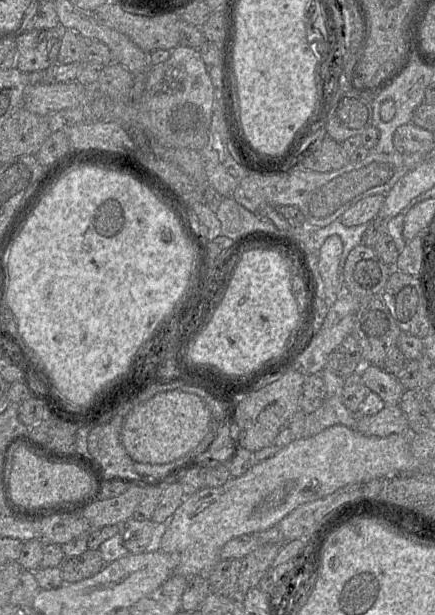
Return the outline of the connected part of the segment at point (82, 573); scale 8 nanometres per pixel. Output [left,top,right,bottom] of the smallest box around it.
[60,550,105,583]

